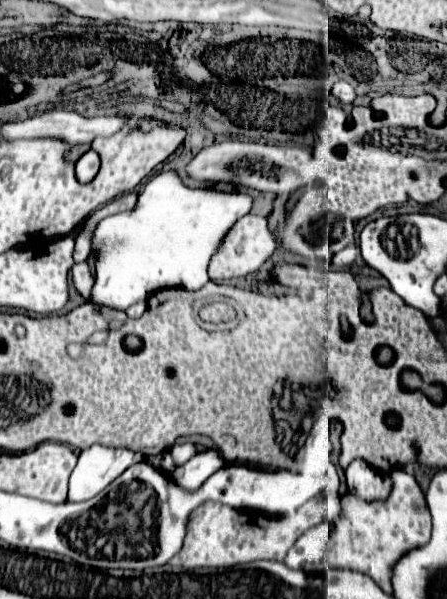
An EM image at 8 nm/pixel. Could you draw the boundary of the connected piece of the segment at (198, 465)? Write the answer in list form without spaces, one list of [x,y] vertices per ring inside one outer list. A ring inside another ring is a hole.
[[[217,451],[197,453],[193,459],[189,459],[187,463],[183,463],[179,467],[175,467],[169,453],[161,453],[161,455],[157,455],[157,459],[159,459],[157,467],[163,469],[177,485],[181,485],[189,491],[199,489],[207,481],[209,475],[213,475],[217,469],[221,469],[225,465]]]

